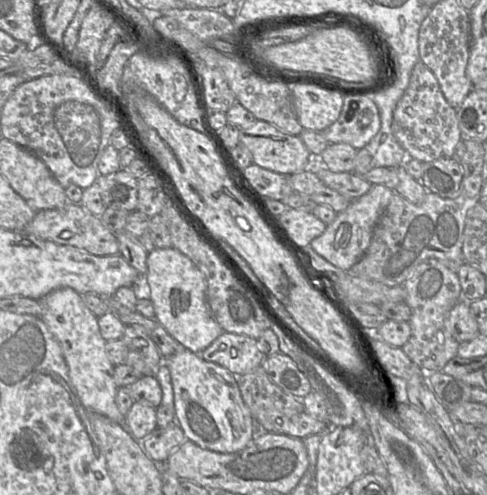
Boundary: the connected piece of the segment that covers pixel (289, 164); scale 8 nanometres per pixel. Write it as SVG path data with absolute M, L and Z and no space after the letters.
M257 120L250 128L240 129L239 140L250 151L254 164L285 176L300 173L315 161L299 136L284 133L276 126L262 120Z

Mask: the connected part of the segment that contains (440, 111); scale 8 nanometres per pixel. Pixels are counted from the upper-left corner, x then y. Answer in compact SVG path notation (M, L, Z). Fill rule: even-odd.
M421 60L413 67L409 85L394 110L392 131L407 152L407 157L422 163L452 158L458 143L463 139L457 109L447 102L437 78Z

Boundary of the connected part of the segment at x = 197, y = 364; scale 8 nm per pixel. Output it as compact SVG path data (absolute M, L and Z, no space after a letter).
M182 349L164 363L171 372L176 422L186 438L201 448L220 453L245 448L256 435L257 424L242 399L237 376L188 349Z

